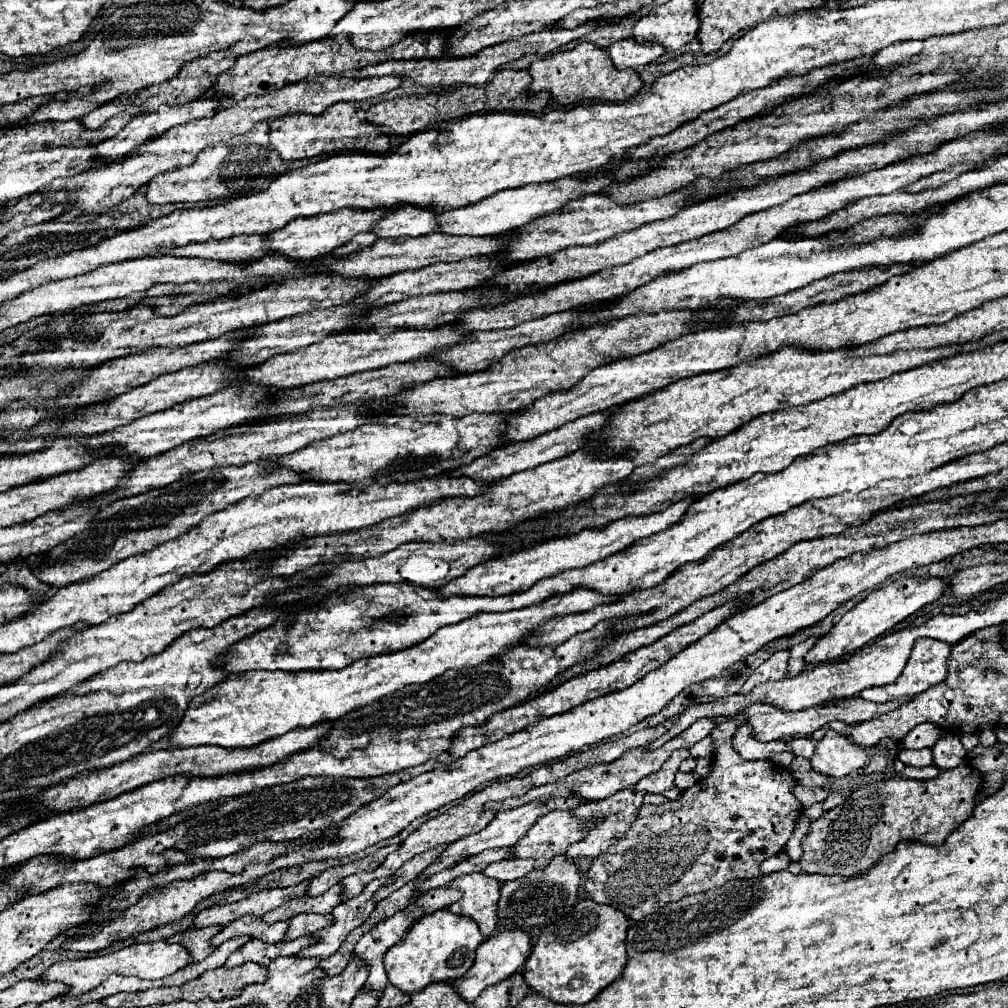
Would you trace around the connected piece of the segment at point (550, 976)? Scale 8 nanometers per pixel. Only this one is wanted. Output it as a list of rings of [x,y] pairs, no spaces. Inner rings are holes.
[[[583,899],[563,921],[539,933],[533,953],[525,963],[523,977],[531,989],[551,1001],[583,1005],[623,975],[627,965],[625,937],[627,917],[621,911],[595,903],[593,899]]]

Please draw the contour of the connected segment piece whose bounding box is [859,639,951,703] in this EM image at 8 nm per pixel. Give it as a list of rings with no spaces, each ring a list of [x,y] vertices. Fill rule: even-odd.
[[[917,639],[917,643],[913,645],[911,657],[905,665],[905,669],[901,671],[901,675],[889,683],[889,685],[881,685],[881,687],[869,687],[865,691],[861,691],[861,699],[865,701],[873,701],[873,703],[885,703],[889,699],[905,699],[905,697],[915,697],[923,691],[927,691],[929,687],[941,683],[947,677],[947,659],[949,659],[951,647],[945,641],[937,641],[937,639]]]

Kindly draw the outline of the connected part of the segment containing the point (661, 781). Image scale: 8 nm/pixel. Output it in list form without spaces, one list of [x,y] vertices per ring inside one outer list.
[[[687,749],[673,751],[673,755],[667,759],[667,763],[661,767],[661,771],[657,771],[657,773],[641,779],[641,783],[637,783],[633,789],[641,791],[641,793],[663,793],[663,791],[671,789],[675,773],[679,771],[681,761],[687,759],[687,757],[689,757]]]

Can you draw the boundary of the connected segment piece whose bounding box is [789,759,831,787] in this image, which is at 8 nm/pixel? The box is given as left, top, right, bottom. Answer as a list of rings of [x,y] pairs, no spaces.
[[[795,759],[791,763],[789,771],[805,787],[827,787],[827,783],[831,779],[827,775],[821,775],[817,771],[813,771],[813,767],[811,767],[811,763],[807,759]]]

